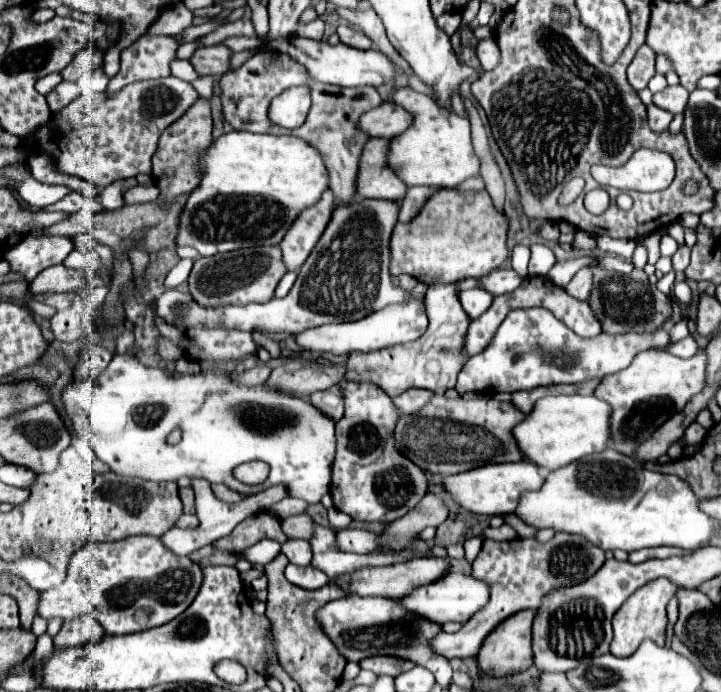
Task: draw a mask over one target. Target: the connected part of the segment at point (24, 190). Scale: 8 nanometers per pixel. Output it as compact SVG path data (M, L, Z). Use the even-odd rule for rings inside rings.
M10 167L10 179L16 179L18 185L18 195L32 207L40 207L44 209L46 205L56 203L58 199L62 199L66 193L70 193L70 189L60 187L60 185L44 185L38 183L36 179L32 179L30 171L24 171L24 167Z

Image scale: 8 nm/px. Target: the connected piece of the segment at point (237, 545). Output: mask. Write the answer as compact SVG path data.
M270 513L250 515L250 519L244 519L242 523L234 527L232 535L218 539L216 543L212 543L212 547L220 551L228 551L228 553L240 553L242 549L262 539L274 539L278 543L284 543L288 539L280 527L280 519L276 519Z

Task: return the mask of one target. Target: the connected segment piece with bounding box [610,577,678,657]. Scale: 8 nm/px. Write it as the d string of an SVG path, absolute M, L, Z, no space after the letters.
M660 577L660 579L654 579L648 585L640 587L636 593L632 593L630 599L624 601L620 611L616 611L616 615L612 619L614 639L610 643L610 653L616 655L616 657L628 657L638 649L638 645L644 639L650 639L650 641L656 641L658 645L664 645L664 641L666 641L666 625L668 625L666 605L674 597L676 591L678 591L678 587L672 581Z

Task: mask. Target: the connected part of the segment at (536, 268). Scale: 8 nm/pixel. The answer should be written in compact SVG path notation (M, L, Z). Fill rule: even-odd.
M532 245L530 251L532 251L532 257L530 257L528 273L530 275L546 275L552 269L552 265L556 263L554 253L546 245Z

